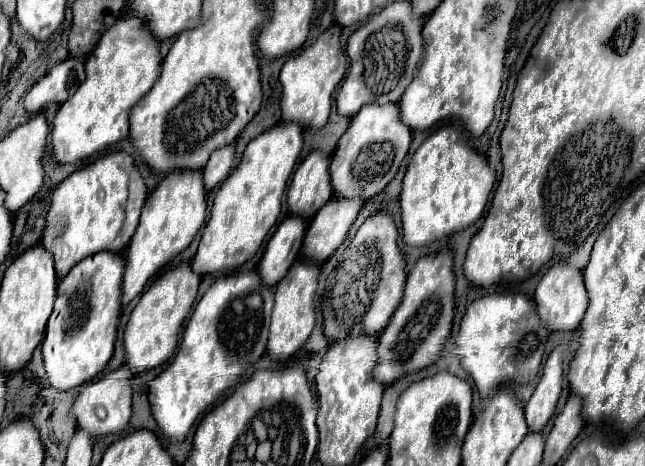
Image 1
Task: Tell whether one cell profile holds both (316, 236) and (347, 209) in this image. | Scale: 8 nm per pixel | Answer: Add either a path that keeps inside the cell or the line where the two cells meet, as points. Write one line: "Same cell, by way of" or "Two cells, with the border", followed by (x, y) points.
Same cell, by way of (329, 223)

